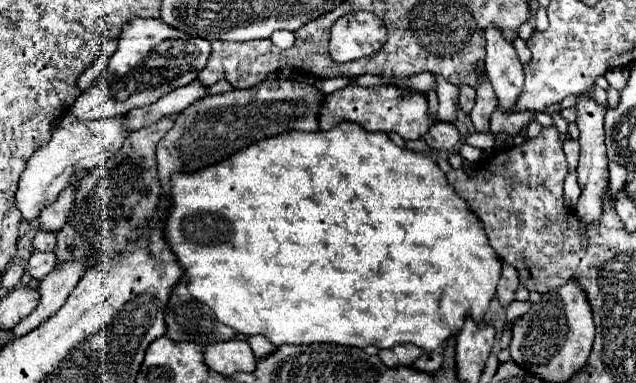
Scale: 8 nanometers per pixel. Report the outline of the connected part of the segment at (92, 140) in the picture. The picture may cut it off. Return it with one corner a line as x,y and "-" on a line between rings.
71,114
63,116
63,120
55,126
53,138
31,156
19,180
17,204
23,214
23,220
33,222
39,216
41,208
51,204
59,196
59,192
69,186
69,180
75,170
91,170
95,168
95,164
103,164
103,160
111,158
121,148
121,144
129,136
125,128
125,116
127,114
91,122
79,122

